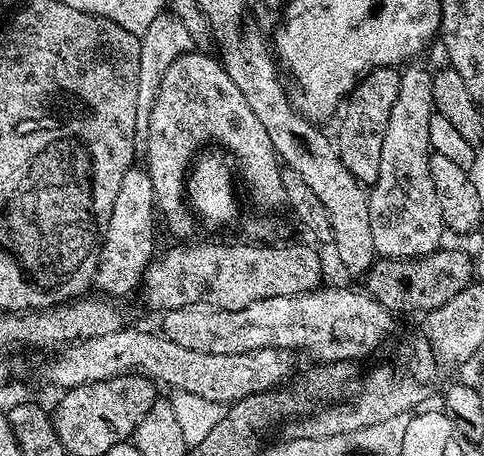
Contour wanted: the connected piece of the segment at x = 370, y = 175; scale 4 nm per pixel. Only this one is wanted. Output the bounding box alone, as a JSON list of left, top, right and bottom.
[338,67,398,187]

